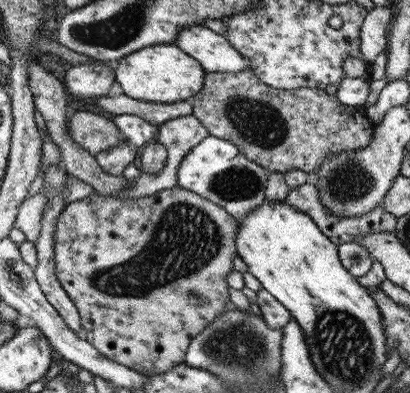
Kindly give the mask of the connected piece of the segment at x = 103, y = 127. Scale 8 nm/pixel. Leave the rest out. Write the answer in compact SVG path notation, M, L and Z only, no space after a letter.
M78 110L66 124L68 136L92 156L123 140L112 121L93 112Z

